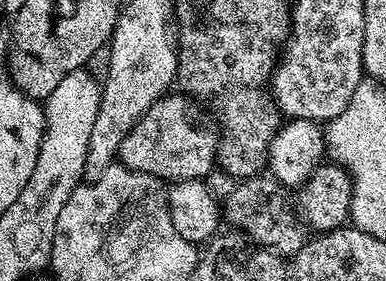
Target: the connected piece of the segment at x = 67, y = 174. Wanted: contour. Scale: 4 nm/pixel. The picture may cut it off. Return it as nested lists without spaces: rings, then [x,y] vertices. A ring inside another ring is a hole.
[[[79,67],[74,69],[74,73],[69,73],[67,77],[62,77],[62,82],[54,88],[54,93],[50,93],[48,98],[43,100],[42,106],[46,112],[44,116],[44,136],[40,142],[40,152],[36,163],[37,172],[49,171],[52,176],[48,179],[44,191],[52,198],[53,208],[59,209],[67,199],[70,188],[73,186],[76,171],[77,175],[83,172],[84,158],[87,153],[88,131],[94,125],[95,114],[98,113],[101,95],[101,84],[92,77],[91,70]]]

